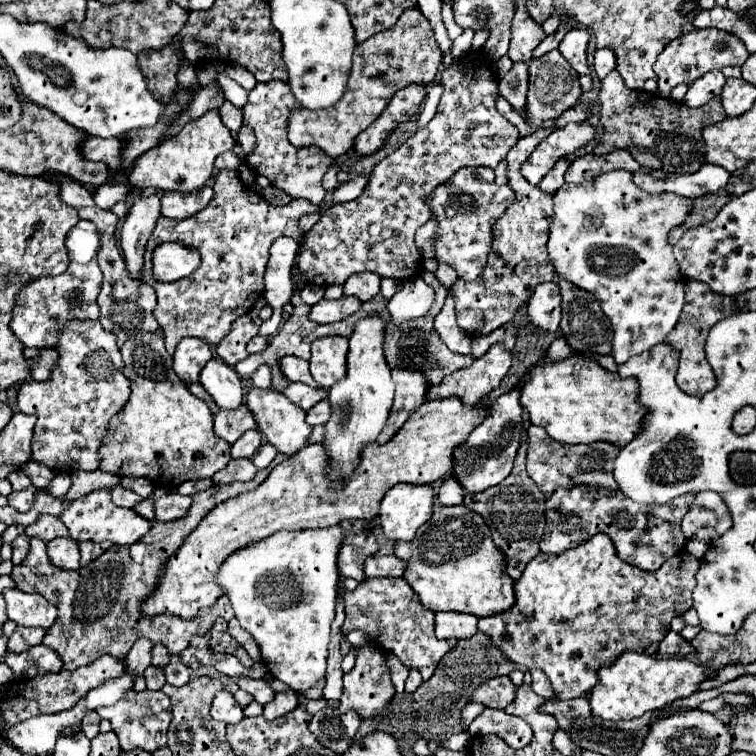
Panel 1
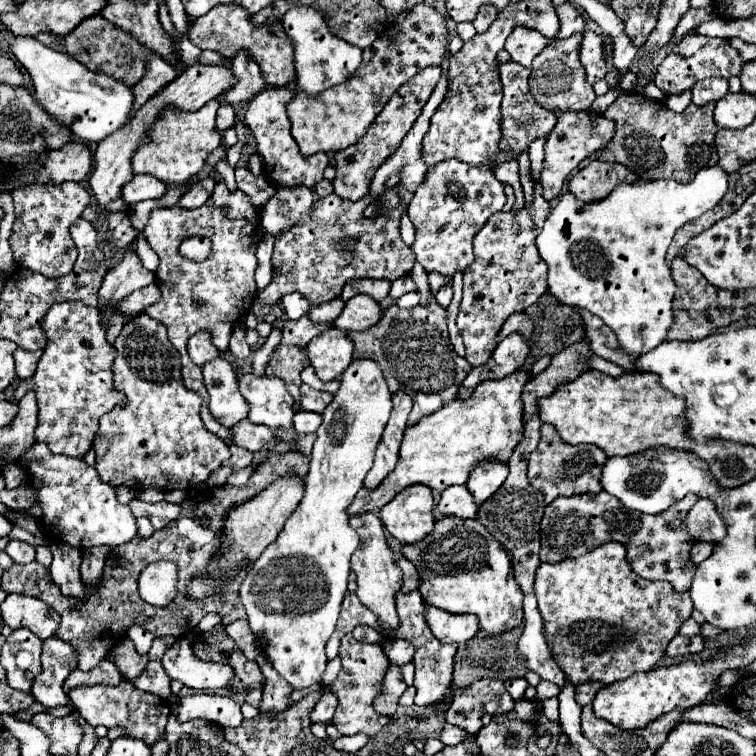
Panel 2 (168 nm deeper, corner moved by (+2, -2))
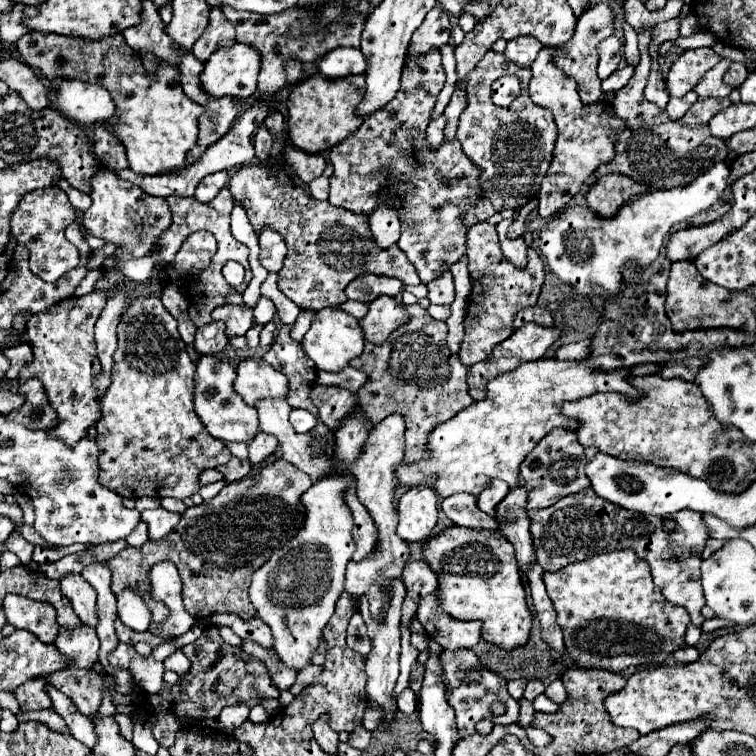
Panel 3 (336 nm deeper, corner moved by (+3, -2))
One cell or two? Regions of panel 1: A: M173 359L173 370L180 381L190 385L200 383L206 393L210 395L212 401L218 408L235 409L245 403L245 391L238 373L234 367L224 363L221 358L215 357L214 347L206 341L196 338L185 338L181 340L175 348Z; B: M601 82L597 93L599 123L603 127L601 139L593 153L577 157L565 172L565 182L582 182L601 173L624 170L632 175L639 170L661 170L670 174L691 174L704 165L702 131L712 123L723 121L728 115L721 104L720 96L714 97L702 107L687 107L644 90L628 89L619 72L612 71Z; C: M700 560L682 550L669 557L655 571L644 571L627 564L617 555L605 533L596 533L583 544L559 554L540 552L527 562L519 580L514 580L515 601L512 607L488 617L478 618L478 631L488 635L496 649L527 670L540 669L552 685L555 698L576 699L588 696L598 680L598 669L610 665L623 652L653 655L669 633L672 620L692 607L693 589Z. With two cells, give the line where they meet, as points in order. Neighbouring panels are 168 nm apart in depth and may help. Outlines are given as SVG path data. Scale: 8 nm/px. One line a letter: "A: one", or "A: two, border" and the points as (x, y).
A: two, border (214, 357), (200, 370), (200, 382)
B: two, border (592, 153), (602, 154), (625, 148), (643, 168)
C: one

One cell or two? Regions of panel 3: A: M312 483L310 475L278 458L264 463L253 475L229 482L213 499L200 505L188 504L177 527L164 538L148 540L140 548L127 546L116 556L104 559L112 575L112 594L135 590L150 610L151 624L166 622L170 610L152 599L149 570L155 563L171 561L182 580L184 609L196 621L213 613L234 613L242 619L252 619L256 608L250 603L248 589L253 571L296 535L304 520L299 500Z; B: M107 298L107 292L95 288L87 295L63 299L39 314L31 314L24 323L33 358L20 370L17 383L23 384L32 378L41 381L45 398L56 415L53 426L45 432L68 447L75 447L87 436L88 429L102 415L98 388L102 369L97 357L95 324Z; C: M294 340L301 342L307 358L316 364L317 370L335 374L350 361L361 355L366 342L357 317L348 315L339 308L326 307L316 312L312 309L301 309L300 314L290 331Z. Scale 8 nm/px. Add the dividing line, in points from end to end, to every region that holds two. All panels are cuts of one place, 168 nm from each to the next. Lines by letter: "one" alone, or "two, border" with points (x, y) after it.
A: one
B: one
C: two, border (316, 312), (309, 327), (301, 341)

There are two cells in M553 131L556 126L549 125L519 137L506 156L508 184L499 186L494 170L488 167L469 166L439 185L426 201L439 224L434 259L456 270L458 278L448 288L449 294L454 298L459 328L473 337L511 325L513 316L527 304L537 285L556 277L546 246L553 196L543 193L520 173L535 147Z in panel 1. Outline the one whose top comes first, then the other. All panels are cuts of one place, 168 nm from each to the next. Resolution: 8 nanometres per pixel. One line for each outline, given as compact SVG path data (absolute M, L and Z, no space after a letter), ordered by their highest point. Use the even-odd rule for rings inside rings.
M554 125L540 127L527 137L519 137L517 144L507 152L508 185L515 191L516 199L493 227L487 266L473 281L458 277L448 288L454 298L459 328L473 337L487 335L503 325L511 325L513 316L527 304L537 285L554 281L556 277L546 246L553 214L553 196L543 193L520 173L523 163L529 159L535 147L553 131L556 131Z
M485 166L459 169L454 177L439 185L426 201L439 224L434 259L451 265L457 276L465 281L479 277L487 266L488 253L492 249L493 227L515 199L515 191L508 184L499 186L495 182L494 170Z

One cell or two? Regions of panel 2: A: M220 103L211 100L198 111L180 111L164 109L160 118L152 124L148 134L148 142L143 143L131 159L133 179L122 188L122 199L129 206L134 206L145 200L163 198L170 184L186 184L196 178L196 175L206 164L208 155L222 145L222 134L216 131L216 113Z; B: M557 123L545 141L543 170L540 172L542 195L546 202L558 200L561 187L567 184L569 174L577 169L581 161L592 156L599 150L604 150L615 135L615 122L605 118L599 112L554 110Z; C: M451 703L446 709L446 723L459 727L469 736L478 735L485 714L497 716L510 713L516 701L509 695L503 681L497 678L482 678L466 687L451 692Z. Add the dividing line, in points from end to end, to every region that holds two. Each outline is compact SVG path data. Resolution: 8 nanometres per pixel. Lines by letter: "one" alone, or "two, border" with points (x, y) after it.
A: two, border (134, 174), (151, 174), (169, 184)
B: one
C: one

